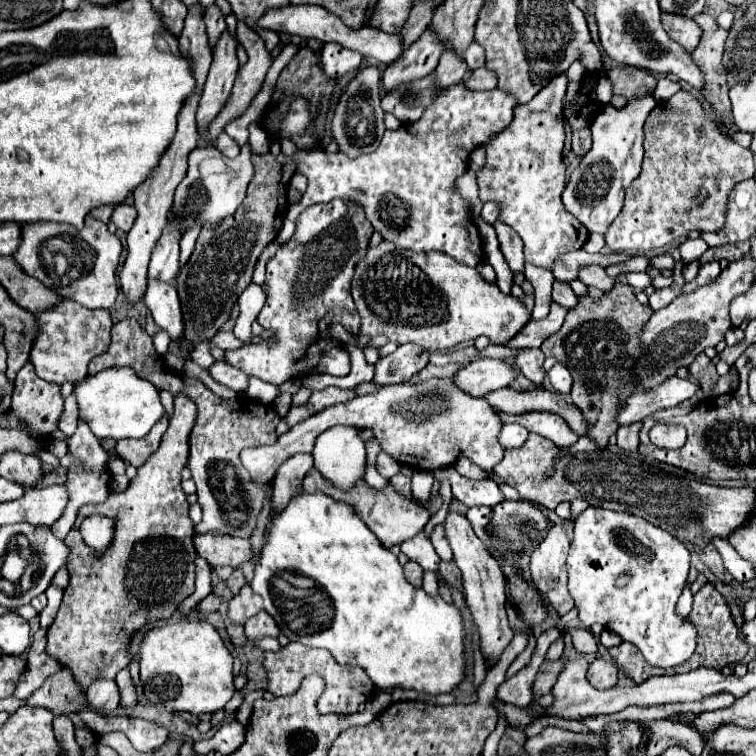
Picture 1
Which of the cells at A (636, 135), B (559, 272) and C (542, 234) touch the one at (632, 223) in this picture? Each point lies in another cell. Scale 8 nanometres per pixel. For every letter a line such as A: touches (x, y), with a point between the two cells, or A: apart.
A: touches (639, 171)
B: touches (621, 252)
C: apart

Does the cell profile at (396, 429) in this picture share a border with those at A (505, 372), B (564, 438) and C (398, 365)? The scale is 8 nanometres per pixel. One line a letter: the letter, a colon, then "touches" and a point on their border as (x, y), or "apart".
A: touches (464, 390)
B: touches (500, 418)
C: touches (393, 383)

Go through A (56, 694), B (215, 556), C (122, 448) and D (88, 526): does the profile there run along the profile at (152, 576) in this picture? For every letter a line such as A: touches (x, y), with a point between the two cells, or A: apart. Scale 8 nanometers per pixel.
A: touches (73, 677)
B: touches (194, 544)
C: touches (158, 446)
D: touches (92, 546)

